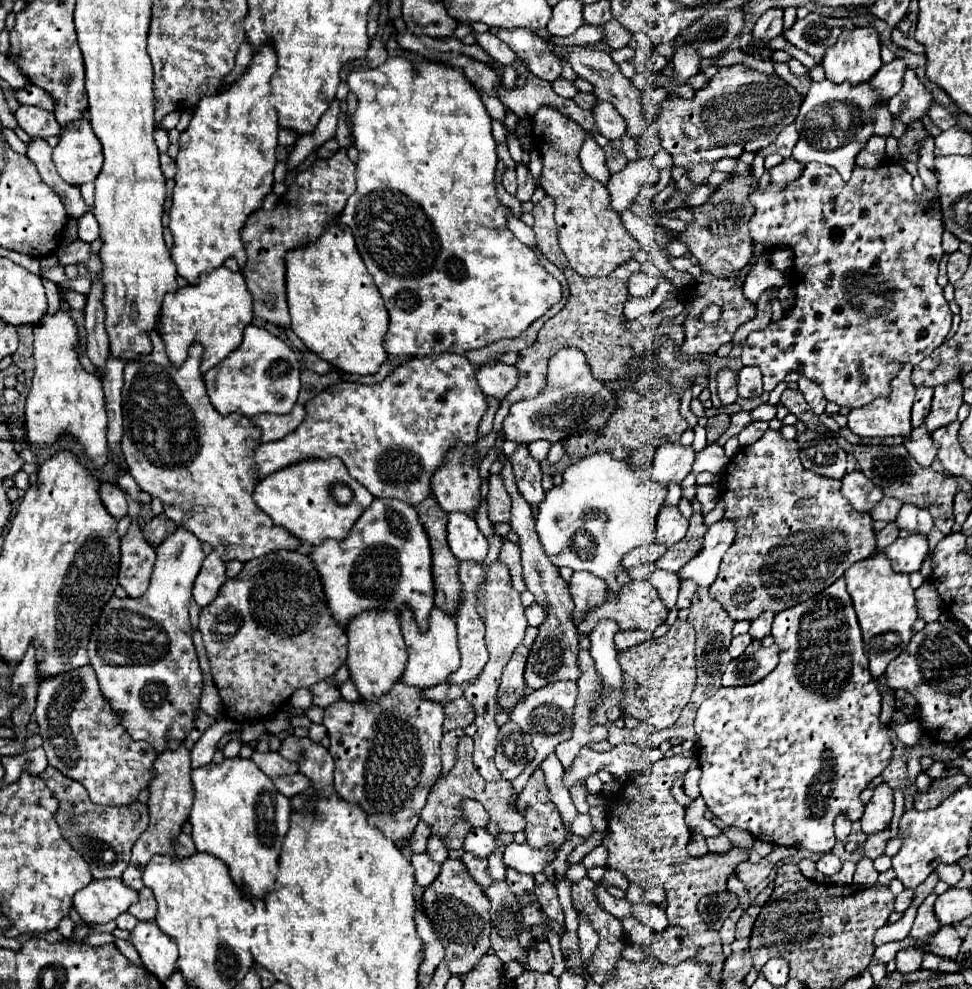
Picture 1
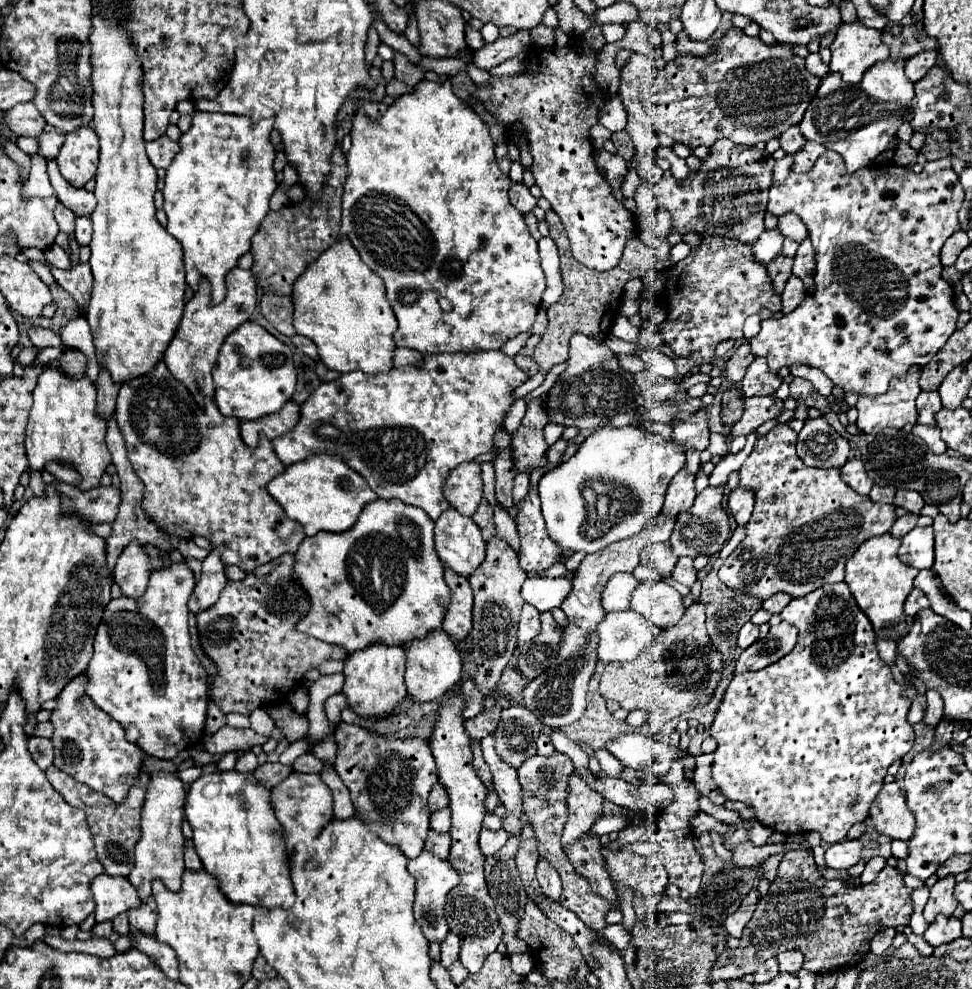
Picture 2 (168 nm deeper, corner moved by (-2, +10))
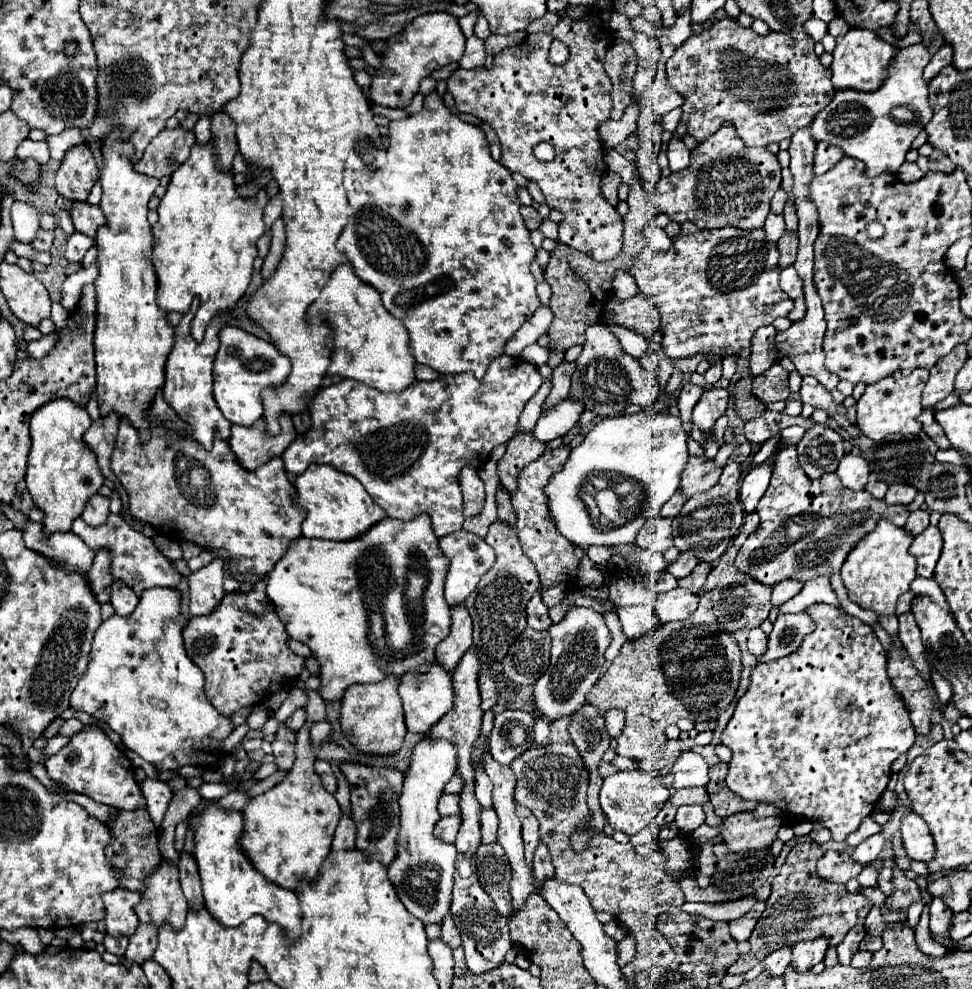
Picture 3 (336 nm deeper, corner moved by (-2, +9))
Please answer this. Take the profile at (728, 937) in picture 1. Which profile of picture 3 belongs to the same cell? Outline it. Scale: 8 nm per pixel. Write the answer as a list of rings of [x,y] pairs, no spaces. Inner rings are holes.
[[[758,901],[758,903],[752,907],[750,913],[746,913],[744,917],[734,919],[734,921],[728,923],[728,925],[730,925],[730,933],[732,933],[732,937],[734,937],[736,941],[746,941],[746,939],[750,937],[754,925],[756,925],[756,919],[758,919],[758,915],[762,915],[764,907],[766,907],[764,901]]]

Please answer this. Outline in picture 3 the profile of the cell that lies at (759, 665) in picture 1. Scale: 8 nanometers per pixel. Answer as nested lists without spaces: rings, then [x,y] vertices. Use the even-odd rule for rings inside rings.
[[[804,613],[778,615],[778,619],[774,621],[772,633],[768,635],[768,649],[764,655],[758,657],[758,663],[770,663],[790,655],[794,649],[798,649],[802,639],[812,629],[814,629],[814,623]]]

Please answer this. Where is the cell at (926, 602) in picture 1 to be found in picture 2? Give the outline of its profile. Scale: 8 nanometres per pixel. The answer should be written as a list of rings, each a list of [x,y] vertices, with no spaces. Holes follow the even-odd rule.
[[[914,588],[914,590],[908,594],[908,598],[906,598],[906,604],[904,604],[904,614],[906,614],[906,616],[914,616],[918,610],[928,608],[928,606],[930,606],[930,602],[928,602],[926,594],[924,594],[922,590]]]

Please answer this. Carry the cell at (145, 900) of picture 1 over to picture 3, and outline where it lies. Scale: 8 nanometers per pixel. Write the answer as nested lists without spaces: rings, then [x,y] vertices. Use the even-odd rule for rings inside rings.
[[[138,923],[134,935],[130,935],[130,945],[126,949],[126,965],[144,963],[152,957],[158,945],[158,927],[154,923]]]

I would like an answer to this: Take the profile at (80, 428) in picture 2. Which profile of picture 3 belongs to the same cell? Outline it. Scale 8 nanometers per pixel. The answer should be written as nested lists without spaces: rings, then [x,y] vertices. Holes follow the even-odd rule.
[[[52,399],[38,407],[30,417],[30,455],[26,469],[28,491],[46,513],[44,531],[70,531],[70,523],[84,511],[86,501],[98,493],[104,475],[98,467],[94,451],[84,443],[84,431],[90,427],[92,417],[84,405],[72,399]]]

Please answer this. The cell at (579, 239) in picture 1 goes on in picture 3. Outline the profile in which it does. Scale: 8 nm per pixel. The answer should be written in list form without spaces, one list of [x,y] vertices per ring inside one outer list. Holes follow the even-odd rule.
[[[594,9],[580,21],[560,19],[558,25],[552,29],[552,33],[532,33],[522,43],[516,43],[494,55],[492,69],[486,67],[470,71],[456,69],[448,79],[448,91],[452,93],[458,111],[480,117],[482,121],[492,125],[492,129],[500,137],[500,145],[504,147],[500,163],[506,169],[518,171],[526,179],[536,181],[538,187],[542,189],[542,195],[546,197],[546,203],[564,215],[562,223],[558,225],[560,241],[592,257],[594,261],[610,261],[620,255],[622,229],[624,229],[622,217],[618,215],[616,207],[606,203],[600,189],[600,179],[606,171],[606,163],[604,163],[604,147],[598,135],[598,125],[606,121],[612,111],[612,99],[610,99],[612,81],[604,71],[604,55],[612,39],[612,29],[608,27],[610,15],[612,11]],[[554,39],[562,41],[570,51],[570,57],[564,65],[552,65],[548,61],[548,49]],[[540,141],[548,141],[554,145],[556,149],[554,161],[544,163],[534,157],[532,149]]]

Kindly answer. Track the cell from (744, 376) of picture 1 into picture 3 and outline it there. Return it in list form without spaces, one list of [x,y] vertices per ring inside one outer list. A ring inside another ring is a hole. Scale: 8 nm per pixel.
[[[774,363],[774,367],[770,367],[766,373],[752,379],[752,395],[762,403],[788,399],[788,373],[780,367],[780,363]]]

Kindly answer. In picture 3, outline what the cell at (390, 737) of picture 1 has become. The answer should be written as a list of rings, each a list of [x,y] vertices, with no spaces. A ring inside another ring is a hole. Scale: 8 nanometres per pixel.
[[[352,761],[340,763],[340,769],[346,775],[346,781],[350,783],[352,789],[352,815],[358,827],[356,847],[368,851],[374,859],[378,859],[384,865],[392,863],[398,855],[398,845],[396,845],[396,837],[400,831],[398,799],[406,773],[396,767],[370,767]]]

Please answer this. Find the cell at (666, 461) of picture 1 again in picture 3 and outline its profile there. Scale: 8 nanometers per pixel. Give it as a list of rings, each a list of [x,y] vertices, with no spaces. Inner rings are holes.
[[[716,387],[706,389],[692,411],[692,423],[702,433],[708,433],[714,427],[716,419],[724,415],[724,411],[728,407],[728,399],[730,399],[728,389],[716,389]]]

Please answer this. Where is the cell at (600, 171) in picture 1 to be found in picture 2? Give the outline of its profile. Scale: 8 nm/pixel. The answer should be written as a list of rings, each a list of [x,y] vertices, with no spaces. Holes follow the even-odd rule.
[[[598,150],[596,166],[606,176],[606,180],[610,182],[610,186],[614,190],[614,196],[622,202],[624,200],[624,194],[622,194],[622,176],[626,176],[626,170],[628,170],[626,168],[626,160],[616,156],[616,154],[610,154],[606,150]]]

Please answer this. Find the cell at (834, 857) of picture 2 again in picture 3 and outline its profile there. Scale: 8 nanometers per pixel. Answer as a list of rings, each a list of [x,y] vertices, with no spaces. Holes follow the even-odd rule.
[[[872,835],[872,837],[864,839],[864,841],[850,853],[850,857],[852,857],[856,863],[866,865],[866,863],[872,863],[872,861],[878,857],[878,853],[882,851],[882,847],[884,847],[884,839],[882,839],[880,835]]]

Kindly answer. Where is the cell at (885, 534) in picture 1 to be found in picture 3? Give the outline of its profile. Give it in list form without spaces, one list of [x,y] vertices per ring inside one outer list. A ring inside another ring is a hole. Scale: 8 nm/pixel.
[[[920,509],[914,511],[914,513],[910,513],[910,517],[908,517],[906,525],[904,525],[906,533],[918,535],[922,529],[928,527],[928,517],[930,517],[930,513],[928,513],[928,511],[920,511]]]

